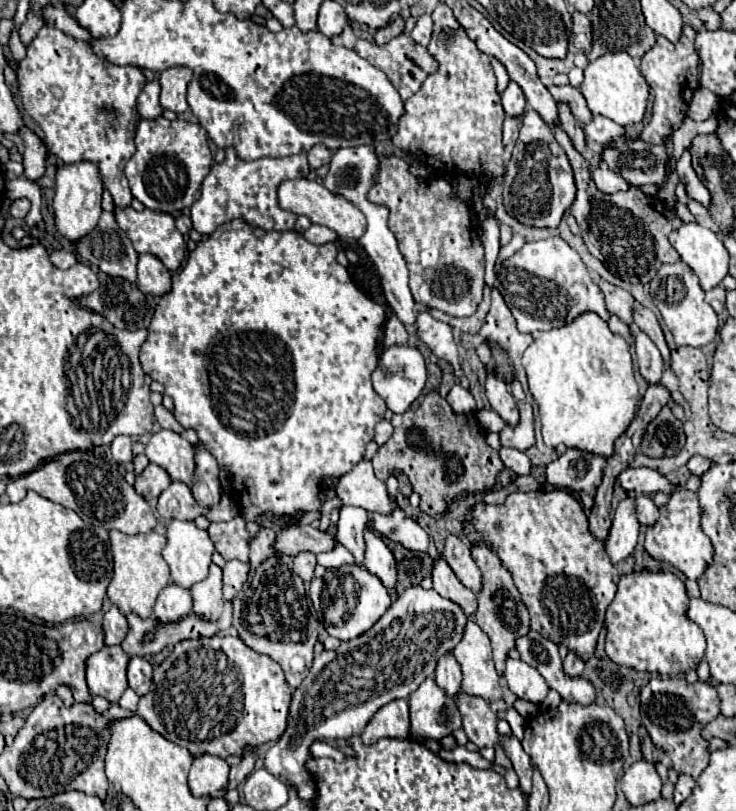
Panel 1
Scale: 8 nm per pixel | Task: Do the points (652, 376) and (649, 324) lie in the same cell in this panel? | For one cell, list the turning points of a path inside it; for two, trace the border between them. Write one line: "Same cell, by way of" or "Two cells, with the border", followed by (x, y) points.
Two cells, with the border (635, 327), (644, 331), (656, 344), (656, 347), (658, 347), (662, 354), (665, 368)

